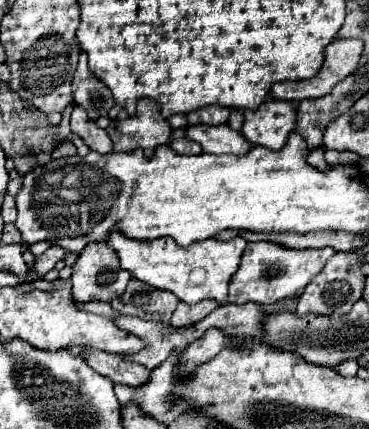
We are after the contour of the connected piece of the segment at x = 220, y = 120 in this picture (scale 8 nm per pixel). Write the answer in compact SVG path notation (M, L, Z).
M205 106L187 114L189 124L225 124L227 118L229 118L229 108L221 106Z

